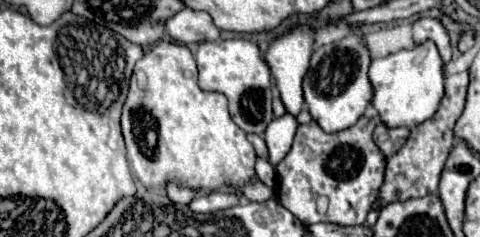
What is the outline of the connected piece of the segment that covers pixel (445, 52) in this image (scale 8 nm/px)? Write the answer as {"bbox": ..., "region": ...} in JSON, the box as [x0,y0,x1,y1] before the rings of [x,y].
{"bbox":[412,17,452,63],"region":[[[422,17],[418,21],[412,23],[412,33],[414,33],[414,41],[422,43],[422,41],[428,41],[432,39],[440,51],[440,57],[444,63],[450,61],[452,57],[452,49],[450,49],[450,37],[448,37],[448,31],[444,29],[444,25],[438,21],[438,19],[432,19],[432,17]]]}

